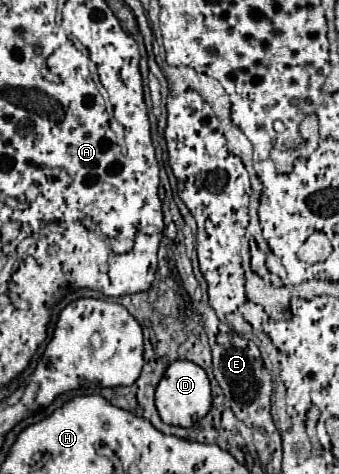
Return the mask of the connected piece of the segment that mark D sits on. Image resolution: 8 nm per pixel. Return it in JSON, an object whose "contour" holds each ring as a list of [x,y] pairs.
{"contour":[[[177,360],[173,362],[165,376],[161,378],[157,392],[155,392],[155,406],[161,414],[161,420],[165,424],[181,426],[181,428],[191,428],[197,424],[209,410],[211,410],[211,388],[209,388],[209,378],[203,368],[199,368],[193,362],[187,360]]]}

